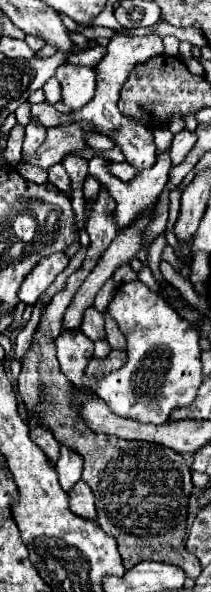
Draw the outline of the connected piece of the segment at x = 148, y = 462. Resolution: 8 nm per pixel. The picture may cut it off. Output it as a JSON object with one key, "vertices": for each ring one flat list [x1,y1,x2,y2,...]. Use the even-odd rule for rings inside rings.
{"vertices":[[33,336,33,348,23,356,23,368,19,374,19,394,27,408,27,418,37,420,43,428,51,430,55,440,73,452,79,452,85,460,83,482,95,494,97,522,115,538,125,568,133,568,143,560,171,562,185,568,185,530,187,510,193,492,191,472,185,458,159,444,129,442,119,438,105,438,89,428,73,412,71,382,63,376,55,358,55,344,47,336],[45,408,49,408,45,412]]}

